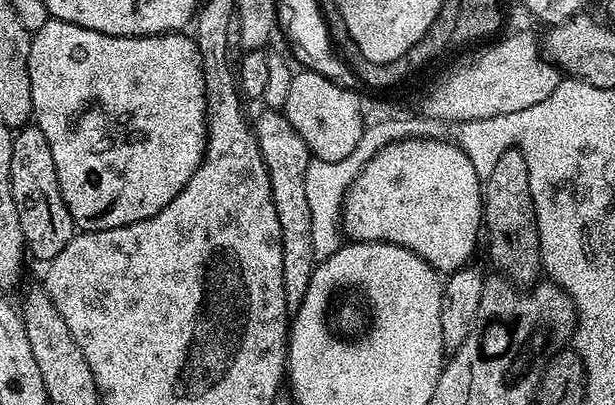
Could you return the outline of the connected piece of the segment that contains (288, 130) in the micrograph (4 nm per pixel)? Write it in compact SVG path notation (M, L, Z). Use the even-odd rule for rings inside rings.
M266 109L258 118L253 118L254 138L258 141L258 150L266 164L272 203L276 207L276 219L280 219L280 243L282 244L282 262L284 263L284 299L287 310L293 311L304 303L304 294L308 283L312 283L314 266L312 255L312 214L308 212L308 199L304 192L304 174L308 172L308 163L312 154L296 135L296 127L288 123L285 112Z

